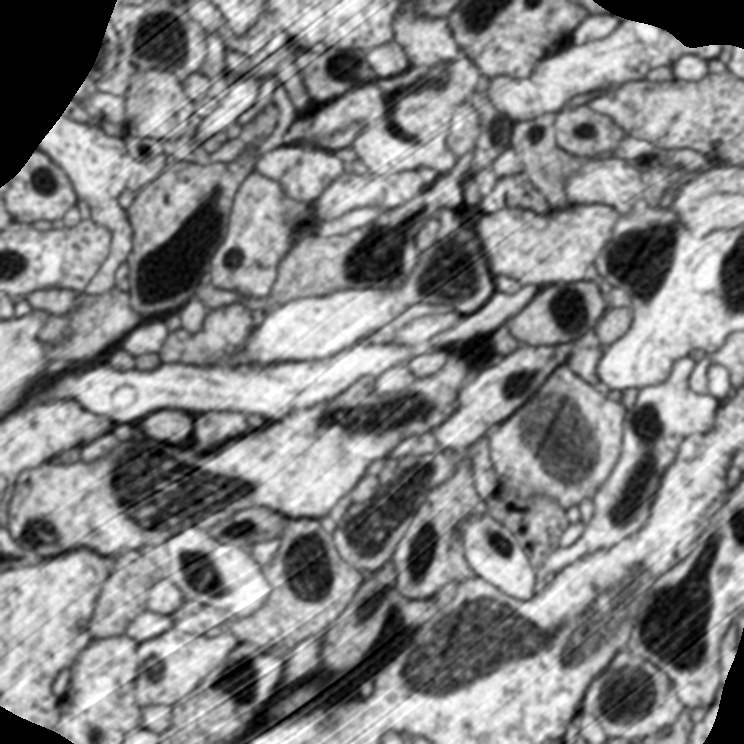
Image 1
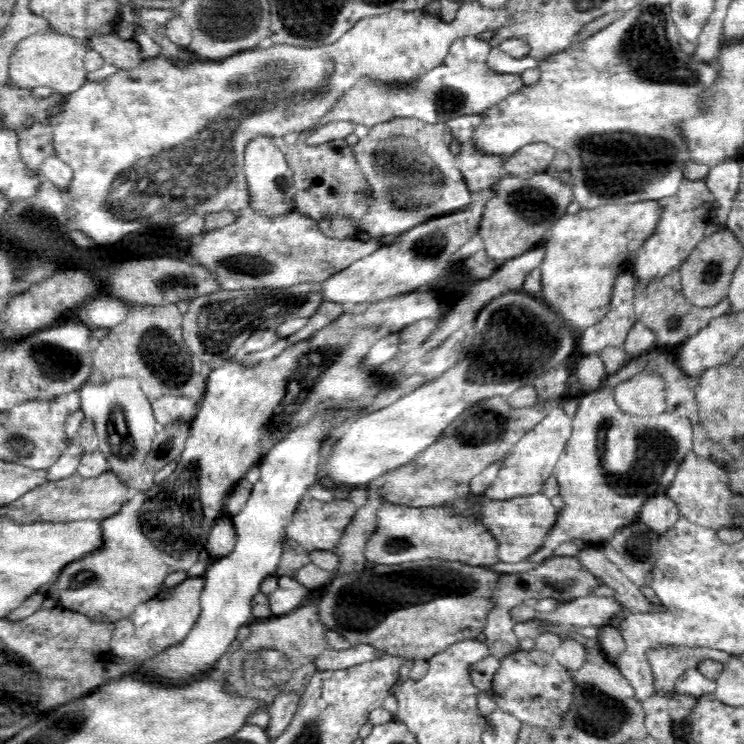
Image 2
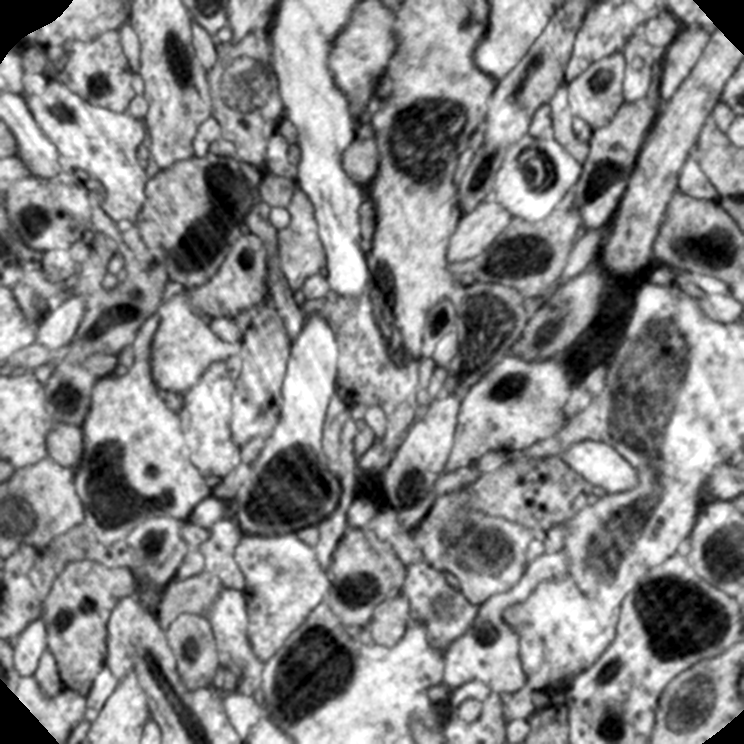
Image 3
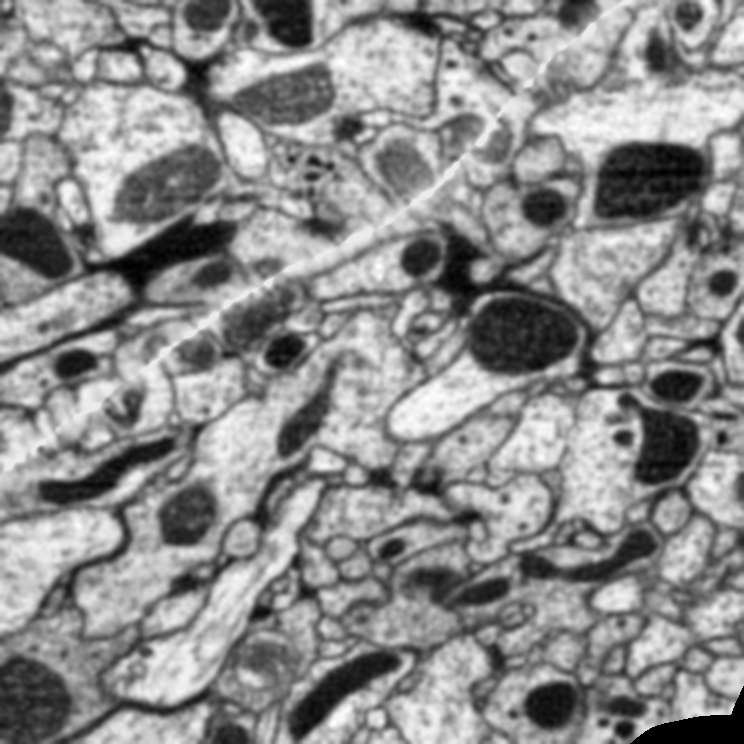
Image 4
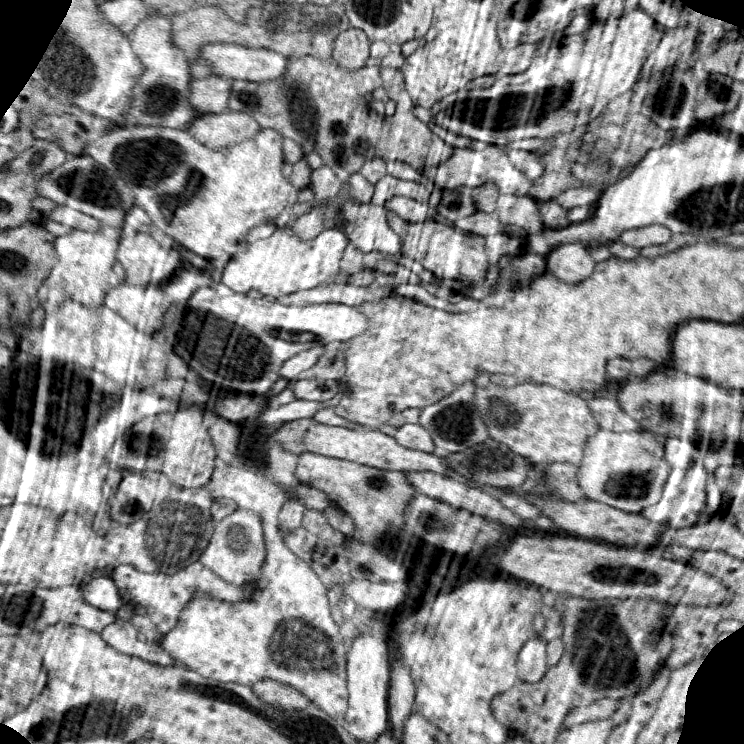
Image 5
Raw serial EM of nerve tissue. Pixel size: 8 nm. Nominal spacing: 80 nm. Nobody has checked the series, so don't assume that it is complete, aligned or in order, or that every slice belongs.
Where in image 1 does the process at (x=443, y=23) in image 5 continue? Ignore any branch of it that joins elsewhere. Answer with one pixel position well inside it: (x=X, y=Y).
(x=99, y=165)

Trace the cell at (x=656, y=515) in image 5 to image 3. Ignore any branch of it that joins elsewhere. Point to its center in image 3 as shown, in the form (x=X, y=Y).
(x=562, y=120)

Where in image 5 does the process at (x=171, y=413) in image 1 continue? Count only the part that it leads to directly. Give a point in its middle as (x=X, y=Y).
(x=566, y=262)

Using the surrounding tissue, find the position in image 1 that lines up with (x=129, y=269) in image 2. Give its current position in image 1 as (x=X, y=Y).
(x=366, y=635)

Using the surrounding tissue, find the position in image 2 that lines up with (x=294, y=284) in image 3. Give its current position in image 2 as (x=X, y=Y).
(x=352, y=504)

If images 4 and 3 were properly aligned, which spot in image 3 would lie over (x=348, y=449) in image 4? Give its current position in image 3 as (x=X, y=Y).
(x=338, y=297)

